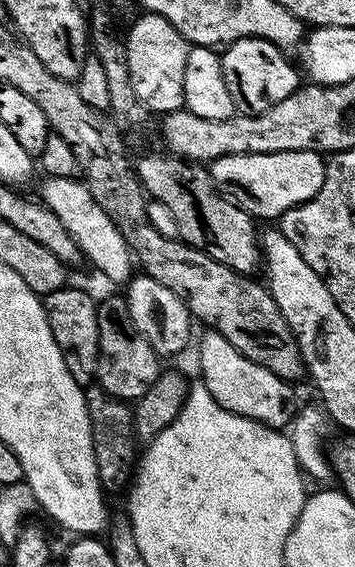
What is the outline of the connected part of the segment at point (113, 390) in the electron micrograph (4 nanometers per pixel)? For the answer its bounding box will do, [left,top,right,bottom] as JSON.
[97,297,161,400]

